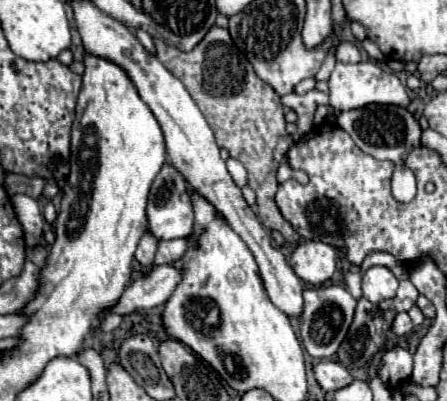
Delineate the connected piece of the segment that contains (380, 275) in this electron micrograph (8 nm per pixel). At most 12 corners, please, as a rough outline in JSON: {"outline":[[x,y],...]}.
{"outline":[[369,267],[363,295],[371,303],[397,293],[397,277],[387,267]]}

